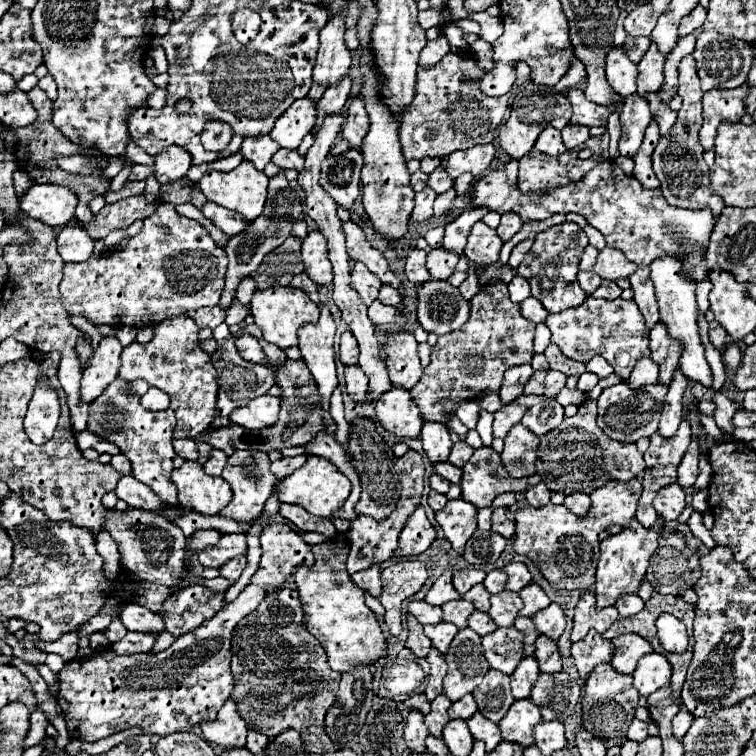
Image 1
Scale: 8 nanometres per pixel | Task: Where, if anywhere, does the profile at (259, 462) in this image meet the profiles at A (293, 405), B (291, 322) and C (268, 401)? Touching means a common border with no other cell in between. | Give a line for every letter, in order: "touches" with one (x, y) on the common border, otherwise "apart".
A: touches (250, 450)
B: apart
C: apart

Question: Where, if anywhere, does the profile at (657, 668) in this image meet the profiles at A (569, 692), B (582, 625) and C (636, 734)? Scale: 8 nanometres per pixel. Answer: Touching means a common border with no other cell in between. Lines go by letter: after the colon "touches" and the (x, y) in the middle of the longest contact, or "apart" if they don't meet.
A: apart
B: apart
C: apart

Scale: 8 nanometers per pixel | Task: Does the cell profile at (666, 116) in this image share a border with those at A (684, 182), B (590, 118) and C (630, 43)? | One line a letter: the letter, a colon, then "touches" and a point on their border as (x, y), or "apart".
A: touches (672, 126)
B: apart
C: apart

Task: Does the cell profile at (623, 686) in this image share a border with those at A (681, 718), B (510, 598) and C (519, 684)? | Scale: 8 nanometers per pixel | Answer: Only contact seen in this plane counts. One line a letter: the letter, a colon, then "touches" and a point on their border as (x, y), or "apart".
A: apart
B: apart
C: apart

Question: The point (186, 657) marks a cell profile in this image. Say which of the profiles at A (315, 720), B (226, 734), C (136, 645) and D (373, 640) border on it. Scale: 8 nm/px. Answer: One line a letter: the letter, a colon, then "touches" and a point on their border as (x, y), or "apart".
A: touches (232, 633)
B: touches (216, 713)
C: touches (127, 653)
D: touches (306, 565)

